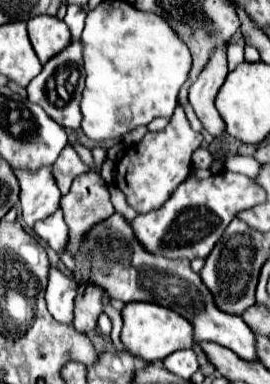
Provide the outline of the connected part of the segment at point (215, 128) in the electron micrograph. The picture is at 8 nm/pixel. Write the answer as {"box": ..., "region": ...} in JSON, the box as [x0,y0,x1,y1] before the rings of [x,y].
{"box":[189,44,229,138],"region":[[[219,44],[217,48],[213,48],[209,62],[205,64],[197,82],[193,82],[189,88],[189,102],[191,102],[193,110],[197,112],[199,120],[203,122],[203,128],[207,132],[211,132],[215,138],[221,138],[221,134],[225,132],[225,124],[215,108],[215,96],[217,96],[219,88],[223,86],[227,72],[229,72],[225,48],[227,48],[225,44]]]}

